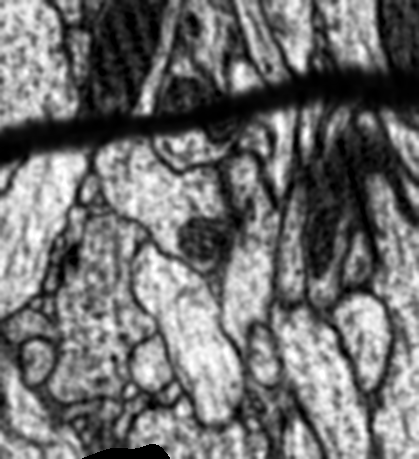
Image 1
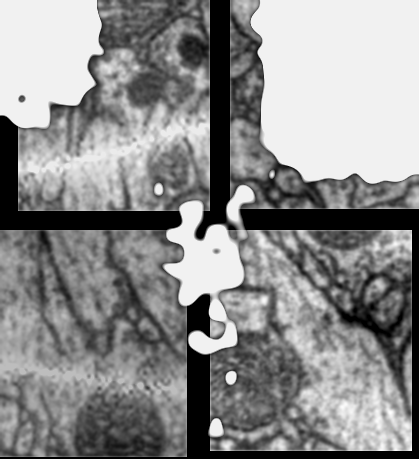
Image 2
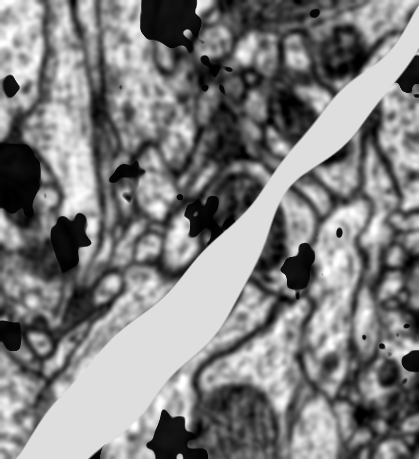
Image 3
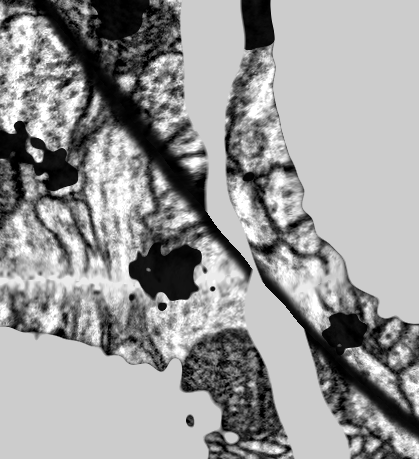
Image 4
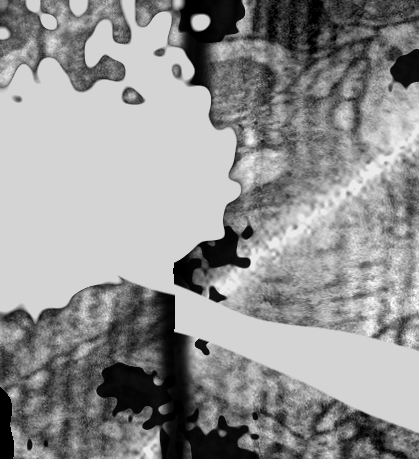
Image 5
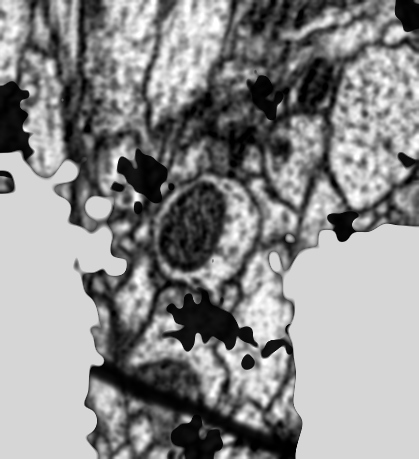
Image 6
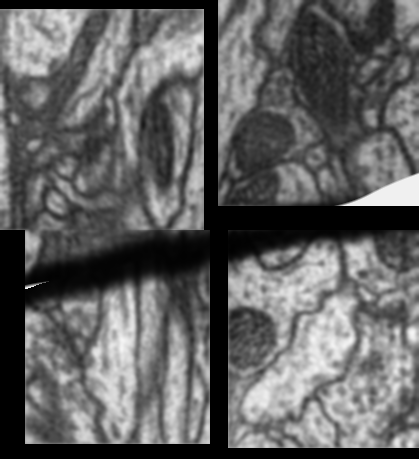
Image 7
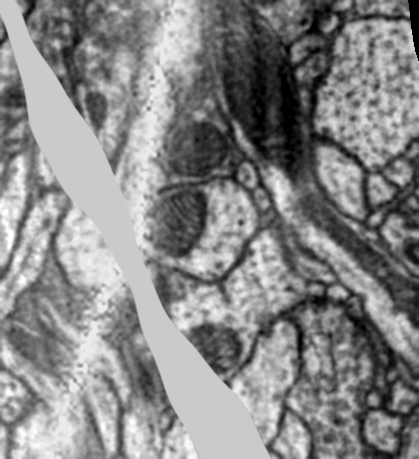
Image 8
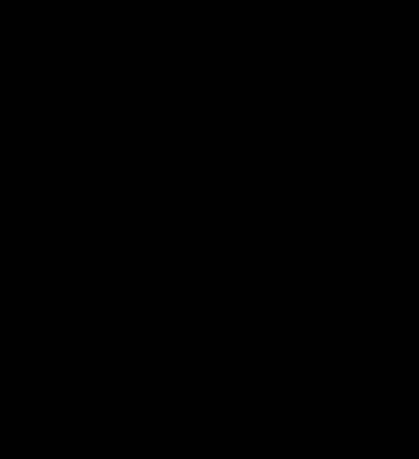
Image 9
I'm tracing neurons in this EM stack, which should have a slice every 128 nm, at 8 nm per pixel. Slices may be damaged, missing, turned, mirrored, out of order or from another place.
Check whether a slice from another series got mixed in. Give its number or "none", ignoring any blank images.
5

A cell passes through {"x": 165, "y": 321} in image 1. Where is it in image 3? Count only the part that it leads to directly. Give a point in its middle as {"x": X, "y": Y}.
{"x": 326, "y": 341}

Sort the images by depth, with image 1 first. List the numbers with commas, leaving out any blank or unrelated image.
1, 8, 7, 6, 3, 4, 2

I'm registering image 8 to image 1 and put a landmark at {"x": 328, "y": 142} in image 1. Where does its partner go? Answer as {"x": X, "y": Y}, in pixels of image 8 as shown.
{"x": 42, "y": 311}

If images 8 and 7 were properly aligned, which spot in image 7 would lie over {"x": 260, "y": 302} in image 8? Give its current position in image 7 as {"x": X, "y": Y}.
{"x": 311, "y": 298}

